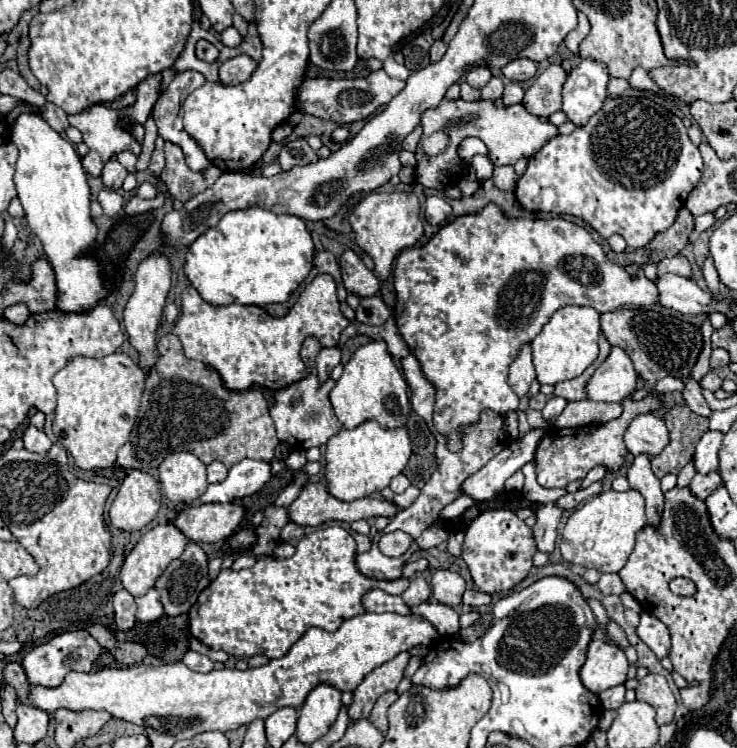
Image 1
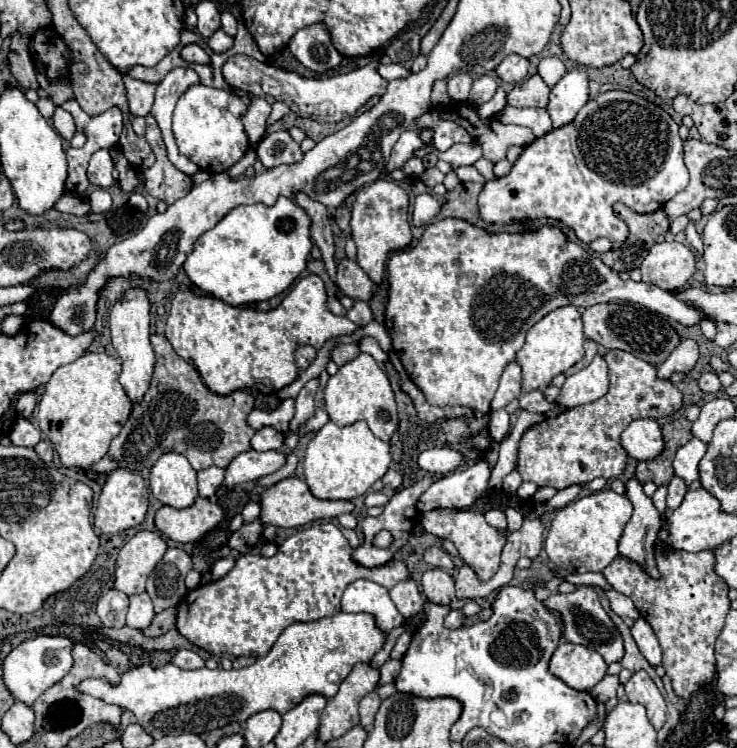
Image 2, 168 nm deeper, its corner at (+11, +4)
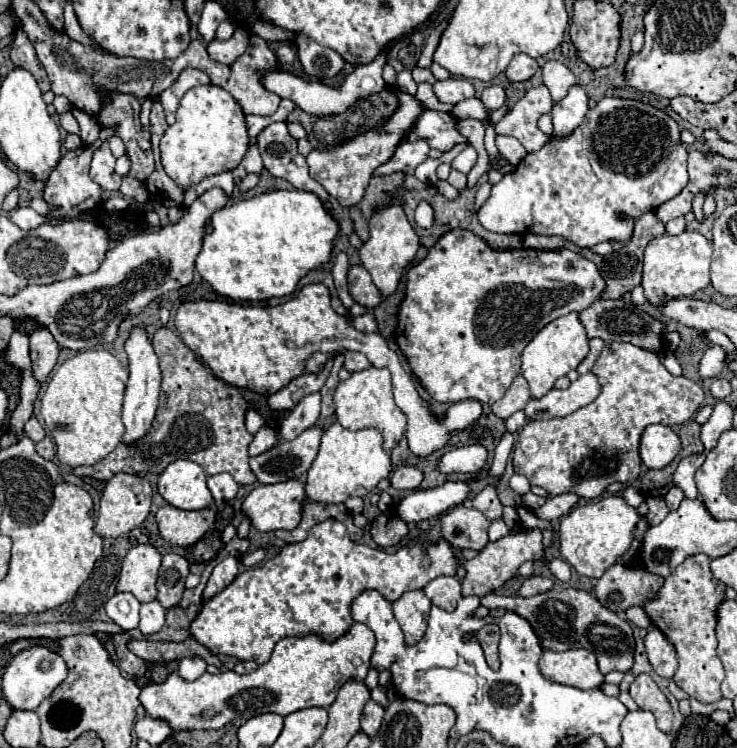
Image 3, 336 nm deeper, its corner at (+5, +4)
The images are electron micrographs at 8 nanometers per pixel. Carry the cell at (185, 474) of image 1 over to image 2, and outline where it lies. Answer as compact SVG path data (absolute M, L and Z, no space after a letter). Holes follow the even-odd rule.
M164 453L150 469L150 491L164 505L190 507L198 499L196 471L184 455Z

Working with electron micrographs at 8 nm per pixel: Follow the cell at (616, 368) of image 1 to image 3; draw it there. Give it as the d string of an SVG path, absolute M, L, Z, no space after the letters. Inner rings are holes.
M586 373L586 375L580 375L576 381L572 381L570 387L564 391L550 389L544 397L530 399L524 407L524 413L530 419L566 417L576 409L592 403L600 391L602 391L602 385L598 377L594 373Z

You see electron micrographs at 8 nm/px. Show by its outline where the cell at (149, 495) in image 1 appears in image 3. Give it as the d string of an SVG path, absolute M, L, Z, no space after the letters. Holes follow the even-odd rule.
M118 473L114 475L104 491L102 491L102 501L100 501L100 511L98 511L98 521L94 531L100 537L120 537L132 529L136 529L150 513L152 505L152 487L144 477L130 475L130 473Z

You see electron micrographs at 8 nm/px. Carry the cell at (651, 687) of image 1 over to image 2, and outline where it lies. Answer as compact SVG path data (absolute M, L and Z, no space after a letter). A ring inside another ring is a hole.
M636 671L624 687L626 687L628 701L644 705L646 711L648 711L650 723L656 729L660 729L666 721L666 701L660 695L656 683L648 677L648 673L646 671Z

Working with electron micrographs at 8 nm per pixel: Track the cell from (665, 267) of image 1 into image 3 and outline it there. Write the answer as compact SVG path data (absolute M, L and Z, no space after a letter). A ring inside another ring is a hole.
M684 231L682 235L662 235L648 243L644 251L644 275L642 275L642 287L646 299L658 307L666 297L690 297L696 291L704 289L710 283L708 269L710 269L710 255L712 245L710 241L696 233L696 231Z

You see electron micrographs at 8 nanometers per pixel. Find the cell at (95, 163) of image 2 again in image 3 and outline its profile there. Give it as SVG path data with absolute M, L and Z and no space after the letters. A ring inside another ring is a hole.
M102 143L102 147L94 151L90 177L106 191L118 191L120 189L120 175L116 175L114 163L116 163L116 157L112 155L108 143Z

